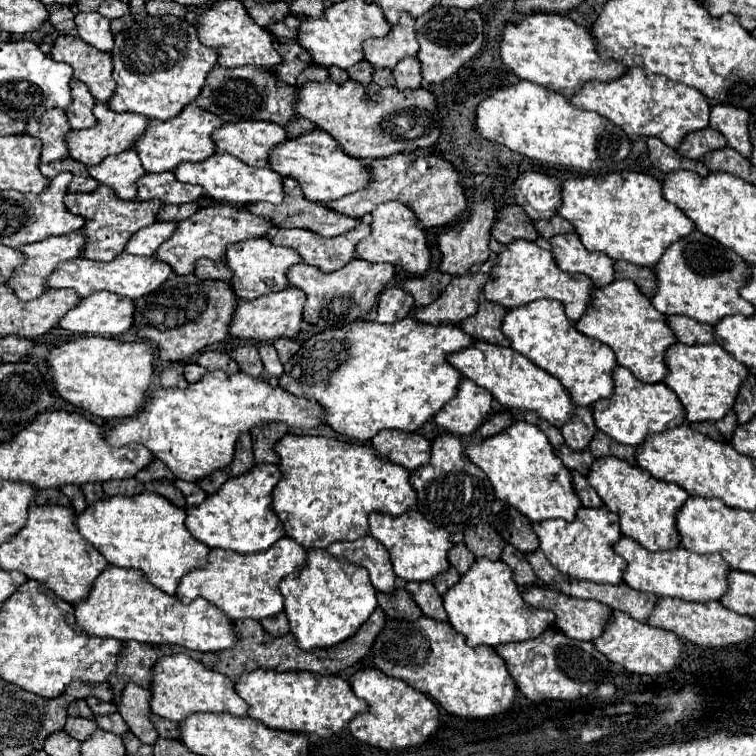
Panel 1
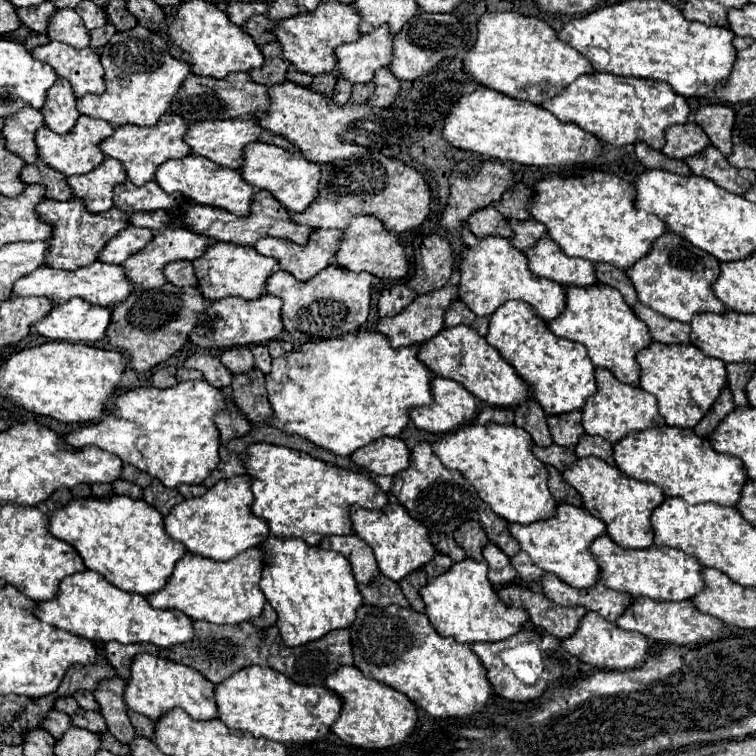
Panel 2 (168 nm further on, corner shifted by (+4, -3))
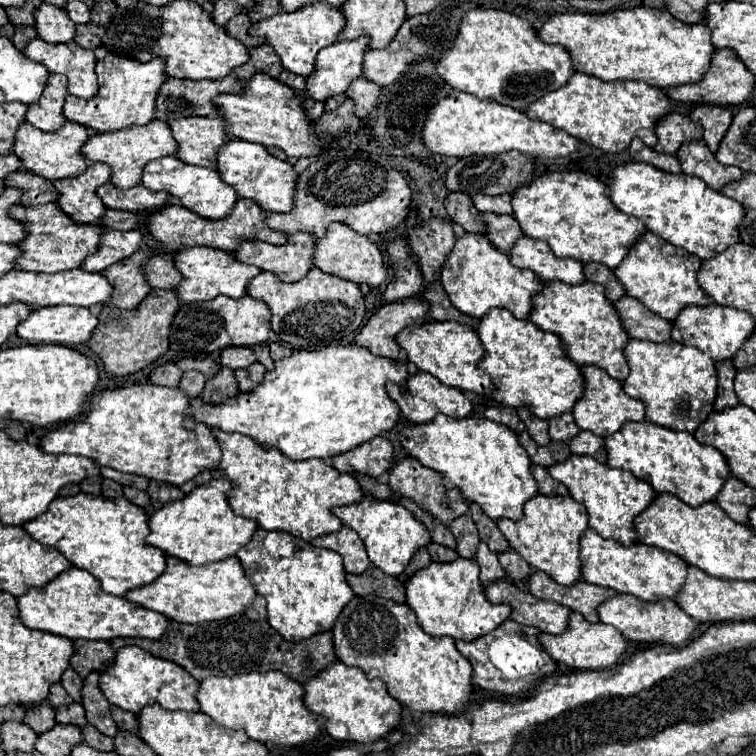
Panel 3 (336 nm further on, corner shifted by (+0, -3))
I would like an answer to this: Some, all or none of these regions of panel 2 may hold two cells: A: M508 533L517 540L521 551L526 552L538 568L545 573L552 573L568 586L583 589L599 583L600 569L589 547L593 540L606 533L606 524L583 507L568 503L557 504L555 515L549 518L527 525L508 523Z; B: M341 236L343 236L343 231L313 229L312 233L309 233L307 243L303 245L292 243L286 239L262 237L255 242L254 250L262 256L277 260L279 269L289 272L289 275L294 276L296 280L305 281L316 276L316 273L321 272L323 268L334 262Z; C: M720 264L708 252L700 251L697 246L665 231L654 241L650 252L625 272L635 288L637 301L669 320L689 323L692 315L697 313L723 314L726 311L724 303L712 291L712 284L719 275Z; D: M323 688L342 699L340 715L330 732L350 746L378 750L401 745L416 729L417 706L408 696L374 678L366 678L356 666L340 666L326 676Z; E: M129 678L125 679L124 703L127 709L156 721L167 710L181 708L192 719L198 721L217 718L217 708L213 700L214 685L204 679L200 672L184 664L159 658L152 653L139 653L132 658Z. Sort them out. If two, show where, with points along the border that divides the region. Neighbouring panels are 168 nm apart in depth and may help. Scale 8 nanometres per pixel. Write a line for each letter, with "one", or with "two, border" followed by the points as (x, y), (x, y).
A: one
B: one
C: one
D: one
E: one

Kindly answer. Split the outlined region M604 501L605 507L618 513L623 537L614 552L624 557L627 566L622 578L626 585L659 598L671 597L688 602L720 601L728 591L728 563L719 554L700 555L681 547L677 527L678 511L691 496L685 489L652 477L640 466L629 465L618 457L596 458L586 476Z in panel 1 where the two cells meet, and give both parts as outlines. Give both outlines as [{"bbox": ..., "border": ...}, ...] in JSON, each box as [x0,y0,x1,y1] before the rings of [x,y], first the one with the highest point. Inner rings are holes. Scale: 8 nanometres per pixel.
[{"bbox":[586,456,691,551],"border":[[[613,456],[596,458],[586,479],[588,484],[596,489],[605,507],[618,513],[623,536],[640,543],[648,551],[673,550],[681,547],[677,516],[678,511],[691,496],[680,485],[656,479],[640,466],[629,465],[627,461]]]},{"bbox":[614,536,731,603],"border":[[[626,536],[615,544],[614,552],[624,557],[627,563],[622,581],[636,591],[652,593],[659,598],[671,597],[696,603],[723,600],[728,591],[728,574],[731,568],[719,554],[700,555],[684,547],[648,551]]]}]

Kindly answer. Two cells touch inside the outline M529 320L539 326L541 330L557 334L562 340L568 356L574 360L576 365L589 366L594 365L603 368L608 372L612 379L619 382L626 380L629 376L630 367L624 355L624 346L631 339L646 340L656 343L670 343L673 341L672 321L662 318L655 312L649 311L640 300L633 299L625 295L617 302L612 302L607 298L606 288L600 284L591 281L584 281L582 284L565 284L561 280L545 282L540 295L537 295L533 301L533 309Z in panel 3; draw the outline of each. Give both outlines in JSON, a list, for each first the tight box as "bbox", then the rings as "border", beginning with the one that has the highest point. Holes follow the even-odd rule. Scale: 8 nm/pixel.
[{"bbox":[529,280,631,382],"border":[[[561,280],[545,282],[542,293],[533,301],[529,320],[541,330],[557,334],[576,365],[603,368],[619,382],[628,378],[630,367],[624,355],[624,346],[631,338],[624,328],[620,313],[607,298],[606,288],[600,284],[591,281],[578,285],[565,284]]]},{"bbox":[613,295,673,343],"border":[[[625,295],[624,298],[613,303],[620,313],[624,328],[631,339],[648,339],[650,342],[656,343],[673,341],[671,336],[672,321],[649,311],[649,308],[640,303],[640,300]]]}]

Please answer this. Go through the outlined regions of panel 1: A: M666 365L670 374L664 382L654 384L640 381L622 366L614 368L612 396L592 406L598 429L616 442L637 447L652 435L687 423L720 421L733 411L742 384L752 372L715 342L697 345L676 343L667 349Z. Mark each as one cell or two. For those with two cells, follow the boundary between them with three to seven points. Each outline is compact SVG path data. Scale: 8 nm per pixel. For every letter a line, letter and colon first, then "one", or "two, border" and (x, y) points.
A: two, border (663, 383), (667, 384), (675, 392), (685, 410), (688, 422)

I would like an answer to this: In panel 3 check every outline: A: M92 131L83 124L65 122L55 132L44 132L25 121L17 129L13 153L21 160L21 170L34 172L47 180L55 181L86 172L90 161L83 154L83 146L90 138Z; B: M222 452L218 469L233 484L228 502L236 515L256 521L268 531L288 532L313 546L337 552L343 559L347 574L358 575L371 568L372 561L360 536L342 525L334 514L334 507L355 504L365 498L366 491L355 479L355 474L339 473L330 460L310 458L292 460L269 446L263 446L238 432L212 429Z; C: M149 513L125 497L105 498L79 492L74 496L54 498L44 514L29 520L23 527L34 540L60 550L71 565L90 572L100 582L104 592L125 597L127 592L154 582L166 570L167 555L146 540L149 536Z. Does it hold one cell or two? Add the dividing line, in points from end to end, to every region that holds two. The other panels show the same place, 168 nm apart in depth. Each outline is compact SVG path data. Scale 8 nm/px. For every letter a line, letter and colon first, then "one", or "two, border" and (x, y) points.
A: one
B: two, border (343, 527), (337, 531), (316, 536), (311, 542)
C: one

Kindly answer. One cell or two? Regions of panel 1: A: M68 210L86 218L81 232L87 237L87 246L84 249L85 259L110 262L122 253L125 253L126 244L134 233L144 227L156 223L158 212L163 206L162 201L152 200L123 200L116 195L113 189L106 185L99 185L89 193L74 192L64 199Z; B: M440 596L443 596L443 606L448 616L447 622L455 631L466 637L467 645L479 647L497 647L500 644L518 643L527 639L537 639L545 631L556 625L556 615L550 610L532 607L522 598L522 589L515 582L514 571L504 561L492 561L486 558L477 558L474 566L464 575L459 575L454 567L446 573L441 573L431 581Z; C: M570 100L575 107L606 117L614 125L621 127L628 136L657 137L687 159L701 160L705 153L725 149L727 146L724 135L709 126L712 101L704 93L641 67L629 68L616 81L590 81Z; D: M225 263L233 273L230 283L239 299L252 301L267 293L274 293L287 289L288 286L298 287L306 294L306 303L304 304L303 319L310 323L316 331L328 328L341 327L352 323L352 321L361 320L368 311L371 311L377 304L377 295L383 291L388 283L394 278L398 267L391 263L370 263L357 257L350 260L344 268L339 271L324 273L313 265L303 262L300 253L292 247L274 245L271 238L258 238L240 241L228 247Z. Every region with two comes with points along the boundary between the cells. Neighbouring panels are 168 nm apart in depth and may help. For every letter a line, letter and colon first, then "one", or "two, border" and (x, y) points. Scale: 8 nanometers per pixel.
A: one
B: two, border (461, 575), (452, 586), (443, 596)
C: two, border (709, 126), (699, 131), (690, 132), (676, 149)
D: two, border (302, 262), (298, 261), (287, 269), (286, 276), (289, 285)

